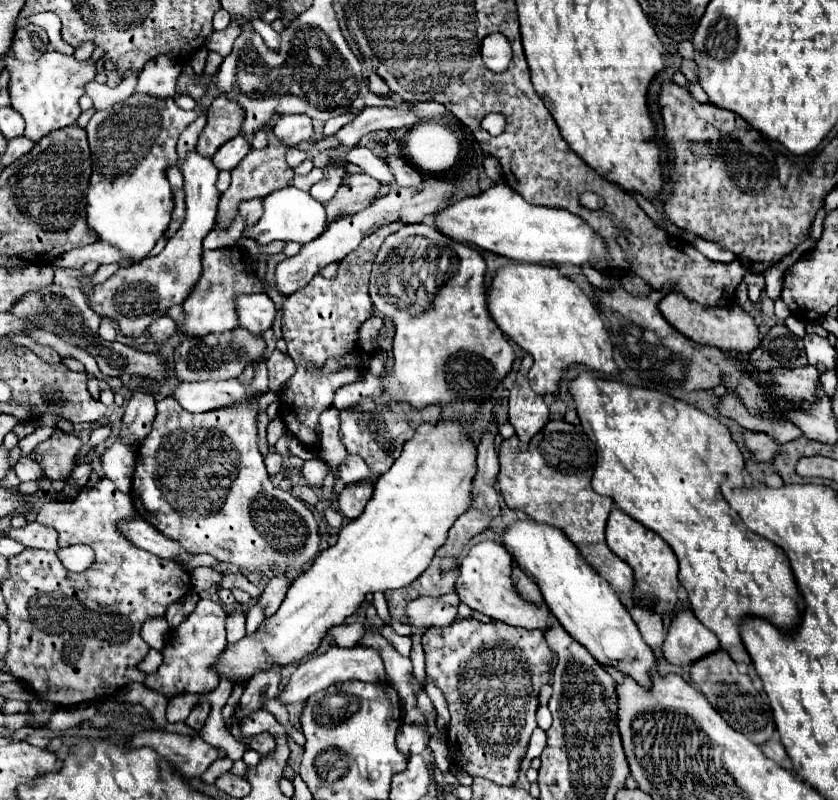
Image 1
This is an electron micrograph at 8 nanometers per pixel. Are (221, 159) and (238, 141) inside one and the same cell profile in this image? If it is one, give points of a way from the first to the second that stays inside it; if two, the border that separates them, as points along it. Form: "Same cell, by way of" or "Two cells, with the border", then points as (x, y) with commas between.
Same cell, by way of (233, 151)

